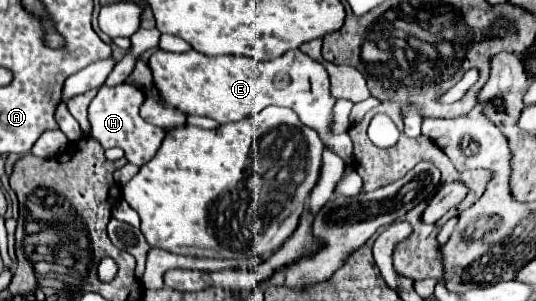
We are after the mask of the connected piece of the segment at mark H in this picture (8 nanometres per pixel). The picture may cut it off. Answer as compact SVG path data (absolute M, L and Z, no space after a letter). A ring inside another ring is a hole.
M121 83L115 87L107 87L103 85L97 95L93 97L91 105L89 105L89 123L91 123L91 137L97 137L97 141L109 149L109 147L121 147L125 151L125 157L129 163L133 165L145 165L161 147L163 139L165 139L165 131L149 125L147 121L141 119L139 109L145 101L145 95L141 89L129 85L129 83Z

